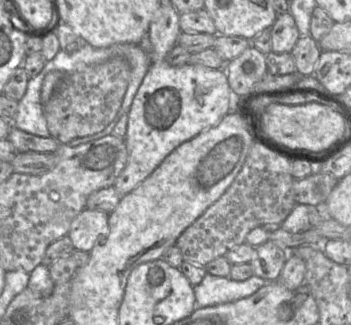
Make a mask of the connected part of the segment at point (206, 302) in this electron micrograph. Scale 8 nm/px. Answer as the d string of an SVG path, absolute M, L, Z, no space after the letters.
M205 274L203 280L193 286L196 307L208 307L233 302L254 294L267 280L252 275L244 281L235 281L228 277Z

